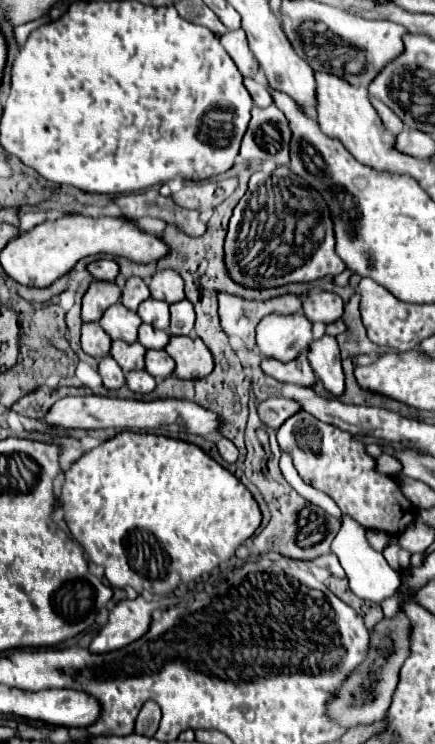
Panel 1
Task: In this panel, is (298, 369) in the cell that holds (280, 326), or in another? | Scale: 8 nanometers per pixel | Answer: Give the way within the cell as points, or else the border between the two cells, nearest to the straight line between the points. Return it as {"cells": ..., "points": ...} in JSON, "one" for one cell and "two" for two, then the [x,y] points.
{"cells":"two","points":[[265,359],[272,358],[275,360],[280,360],[281,362],[290,362],[291,360],[296,360],[299,356],[302,356],[304,353],[306,353]]}

